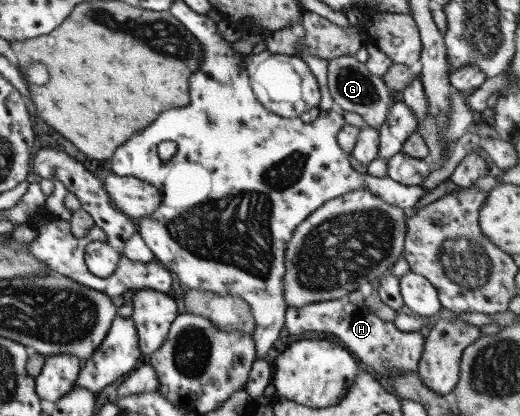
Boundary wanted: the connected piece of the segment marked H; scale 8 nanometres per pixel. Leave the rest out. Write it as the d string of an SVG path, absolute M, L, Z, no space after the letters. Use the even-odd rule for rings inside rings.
M391 268L386 269L382 275L383 283L373 283L374 289L363 299L362 306L357 307L344 298L289 307L284 313L284 329L291 335L309 331L333 335L349 354L367 367L372 367L383 380L389 373L414 373L423 352L424 339L419 331L399 331L392 324L395 309L403 305L403 301L399 294L398 279L392 275Z

